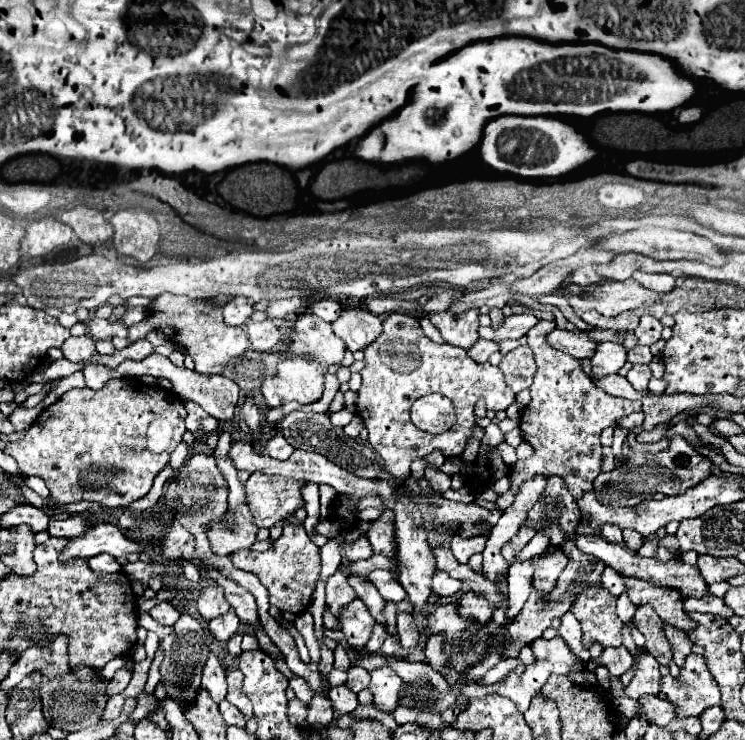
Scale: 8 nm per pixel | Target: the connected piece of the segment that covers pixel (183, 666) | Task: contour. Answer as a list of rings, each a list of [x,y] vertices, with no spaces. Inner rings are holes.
[[[181,614],[181,618],[175,622],[173,628],[175,628],[173,634],[169,634],[163,640],[165,660],[161,664],[161,674],[163,674],[163,680],[167,684],[167,694],[179,702],[189,702],[195,698],[195,692],[199,690],[201,670],[203,670],[203,664],[207,660],[209,646],[207,646],[203,624],[199,620],[195,620],[193,616]]]

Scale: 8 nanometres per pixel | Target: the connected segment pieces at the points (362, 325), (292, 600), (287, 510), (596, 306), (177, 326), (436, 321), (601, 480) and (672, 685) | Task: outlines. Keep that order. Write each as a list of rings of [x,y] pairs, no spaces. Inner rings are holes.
[[[349,308],[347,314],[341,314],[333,322],[335,334],[341,340],[345,340],[345,344],[351,352],[363,350],[365,346],[369,346],[375,338],[379,338],[379,334],[383,332],[381,328],[383,328],[381,318],[363,308]],[[343,316],[345,316],[345,320],[343,320]]]
[[[287,522],[283,526],[283,534],[273,542],[269,550],[253,552],[253,550],[239,550],[231,554],[231,560],[237,568],[253,572],[261,584],[269,590],[269,600],[283,612],[303,612],[309,608],[311,592],[319,578],[319,548],[309,540],[307,532],[300,524],[293,525]]]
[[[253,472],[245,482],[245,490],[255,524],[259,528],[271,528],[275,522],[293,516],[305,504],[301,496],[305,484],[305,480]]]
[[[633,278],[625,282],[615,280],[603,280],[591,286],[579,286],[579,284],[567,284],[559,288],[559,294],[567,298],[571,308],[577,316],[581,316],[587,310],[597,310],[603,316],[617,316],[619,312],[633,310],[639,306],[653,304],[663,298],[663,294],[651,292],[649,288],[643,288]]]
[[[160,296],[149,306],[149,314],[143,322],[131,326],[129,340],[141,340],[149,330],[161,330],[167,334],[173,342],[179,342],[187,348],[195,362],[195,370],[199,374],[221,374],[225,364],[229,364],[233,358],[241,356],[245,350],[249,350],[249,338],[243,328],[227,328],[221,316],[221,310],[213,310],[209,314],[203,314],[199,306],[195,306],[193,300],[187,300],[185,296]]]
[[[471,308],[463,314],[451,314],[451,312],[431,312],[429,314],[429,320],[441,332],[443,340],[453,346],[461,346],[465,350],[469,350],[479,338],[477,318],[479,318],[477,308]]]
[[[673,436],[671,446],[659,454],[651,454],[645,464],[621,466],[611,472],[601,472],[593,482],[593,490],[603,506],[637,506],[643,500],[651,500],[655,492],[663,492],[667,496],[683,494],[687,488],[693,488],[711,476],[711,466],[711,460],[693,450],[683,436]]]
[[[687,656],[685,666],[681,668],[679,678],[663,676],[661,692],[667,694],[667,700],[677,704],[679,718],[699,716],[705,708],[719,704],[721,692],[711,676],[703,656]]]

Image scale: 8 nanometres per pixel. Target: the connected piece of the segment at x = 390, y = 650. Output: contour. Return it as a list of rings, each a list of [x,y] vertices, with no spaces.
[[[387,636],[387,640],[385,640],[385,644],[381,646],[379,654],[385,654],[385,656],[397,656],[399,650],[401,650],[399,640],[395,640],[395,636]]]

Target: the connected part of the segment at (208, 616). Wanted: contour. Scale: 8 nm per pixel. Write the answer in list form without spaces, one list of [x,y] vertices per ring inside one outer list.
[[[211,584],[201,590],[201,596],[197,600],[197,610],[205,620],[213,620],[229,610],[227,600],[223,600],[223,588],[217,584]]]

